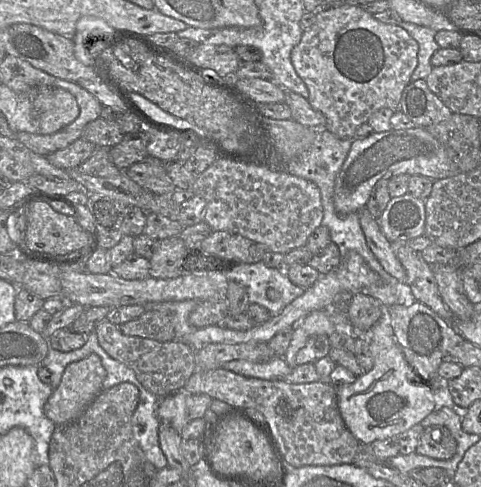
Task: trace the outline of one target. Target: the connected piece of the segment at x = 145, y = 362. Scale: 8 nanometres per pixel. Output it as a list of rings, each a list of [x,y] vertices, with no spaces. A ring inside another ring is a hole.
[[[107,319],[99,323],[94,332],[97,335],[99,345],[111,357],[132,369],[142,386],[159,399],[183,389],[187,380],[196,371],[195,350],[185,341],[159,342],[138,336],[128,336],[121,332],[119,326],[112,324]]]

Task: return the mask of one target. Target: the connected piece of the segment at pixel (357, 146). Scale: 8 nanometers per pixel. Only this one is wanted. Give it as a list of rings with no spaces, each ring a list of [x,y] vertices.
[[[424,127],[373,132],[366,138],[353,139],[350,152],[335,180],[334,207],[341,215],[359,212],[366,207],[373,190],[387,184],[395,175],[422,175],[435,181],[460,173],[465,172],[459,171],[443,145]]]

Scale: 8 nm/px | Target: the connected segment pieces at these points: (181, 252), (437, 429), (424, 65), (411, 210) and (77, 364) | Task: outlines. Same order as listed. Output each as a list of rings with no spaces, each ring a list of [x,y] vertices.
[[[179,236],[157,240],[157,249],[149,259],[149,276],[162,279],[181,276],[187,251],[188,246]]]
[[[442,425],[425,427],[416,453],[433,459],[448,460],[457,452],[457,441],[450,430]]]
[[[402,21],[399,24],[418,42],[418,65],[415,68],[411,82],[426,79],[433,69],[431,58],[440,48],[435,40],[436,31],[411,22]]]
[[[409,192],[391,198],[378,219],[382,233],[390,241],[410,241],[425,232],[425,200]]]
[[[90,354],[83,359],[70,363],[56,389],[44,405],[45,415],[55,425],[69,423],[79,417],[103,389],[106,370],[97,354]]]

